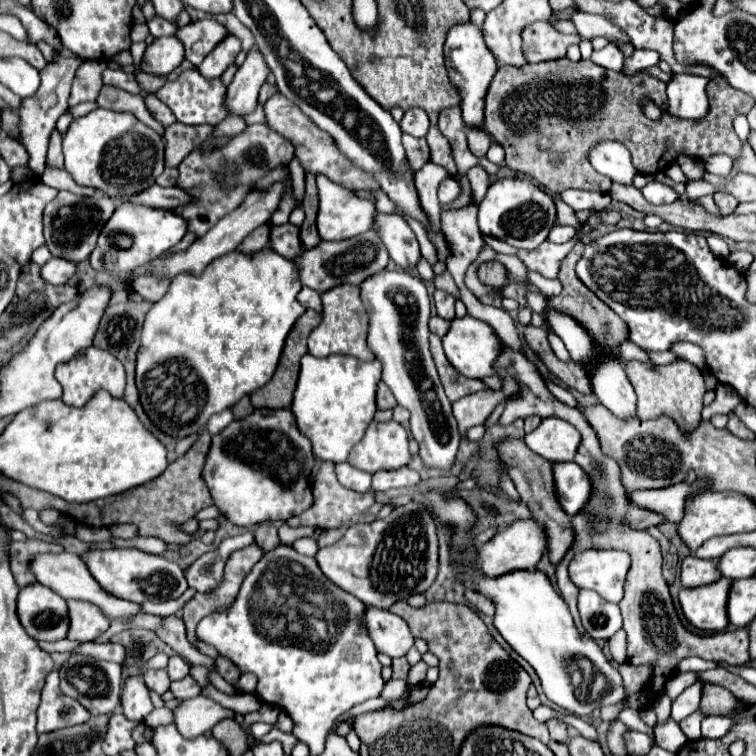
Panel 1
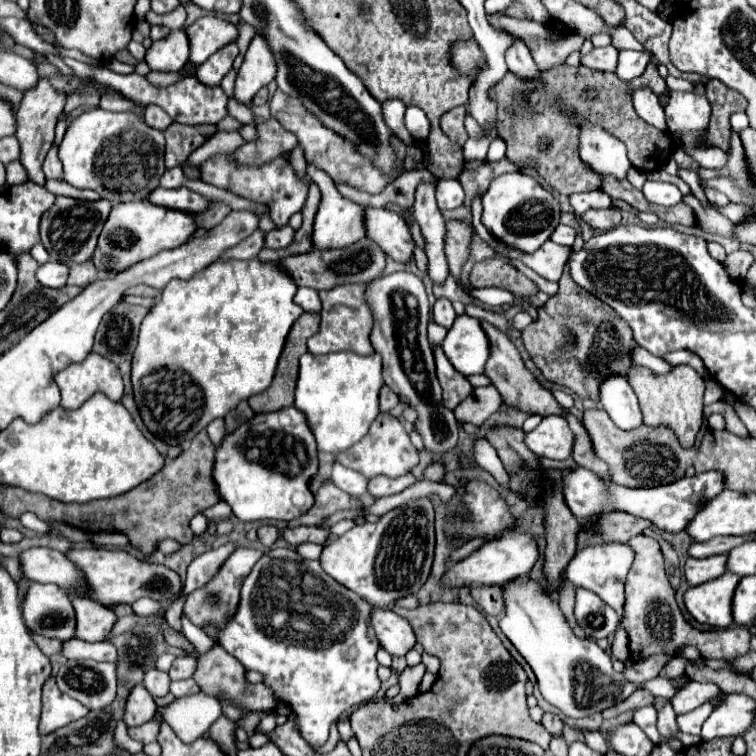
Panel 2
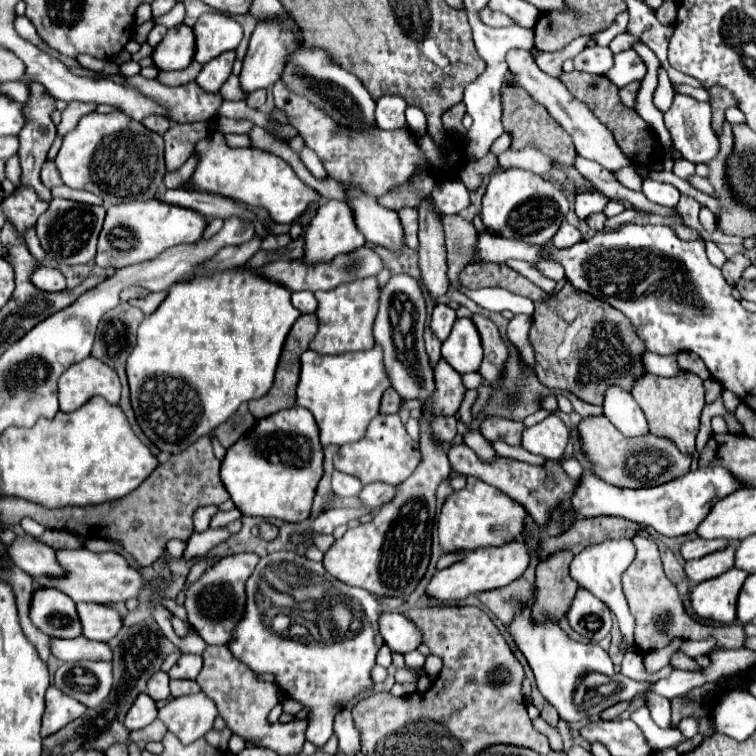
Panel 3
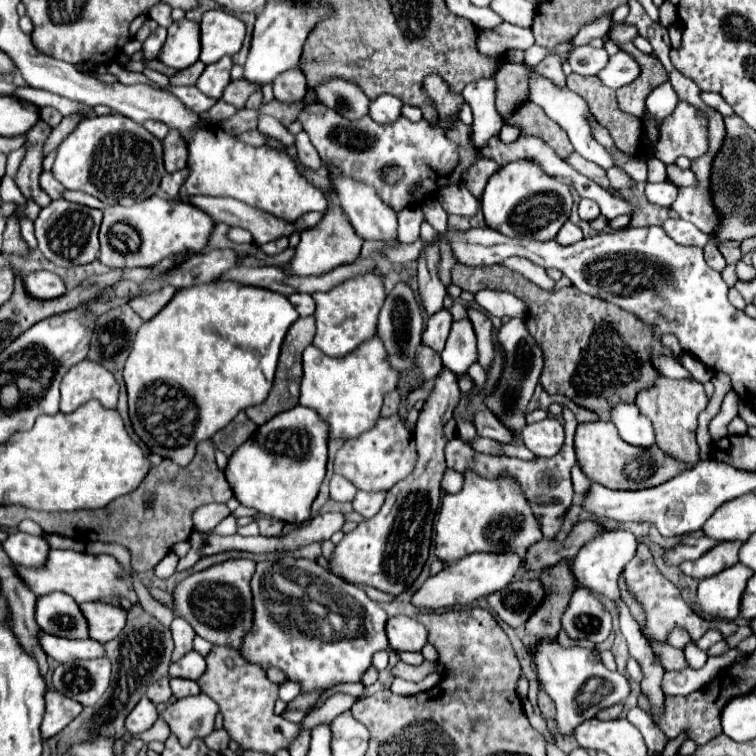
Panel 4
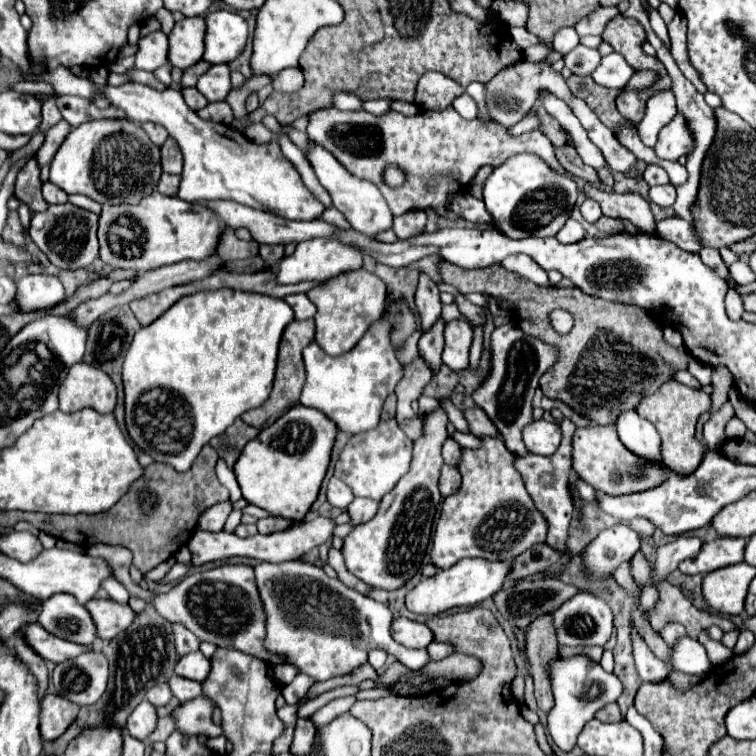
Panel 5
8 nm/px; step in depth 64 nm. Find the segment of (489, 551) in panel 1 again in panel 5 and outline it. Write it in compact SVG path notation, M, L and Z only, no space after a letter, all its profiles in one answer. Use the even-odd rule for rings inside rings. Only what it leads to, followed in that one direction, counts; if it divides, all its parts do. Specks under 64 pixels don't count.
M464 558L452 568L438 570L434 576L424 578L414 590L408 592L406 596L406 606L408 610L416 614L426 614L426 616L436 616L444 610L450 610L454 606L476 606L482 600L494 596L506 582L508 574L512 572L510 562L492 562L484 558Z

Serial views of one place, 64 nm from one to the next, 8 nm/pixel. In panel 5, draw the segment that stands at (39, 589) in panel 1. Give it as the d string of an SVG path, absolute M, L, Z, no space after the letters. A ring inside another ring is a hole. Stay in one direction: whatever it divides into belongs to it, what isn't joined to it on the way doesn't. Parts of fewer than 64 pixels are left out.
M54 594L40 604L38 624L50 634L78 642L78 644L94 644L94 622L86 608L76 602L74 596Z

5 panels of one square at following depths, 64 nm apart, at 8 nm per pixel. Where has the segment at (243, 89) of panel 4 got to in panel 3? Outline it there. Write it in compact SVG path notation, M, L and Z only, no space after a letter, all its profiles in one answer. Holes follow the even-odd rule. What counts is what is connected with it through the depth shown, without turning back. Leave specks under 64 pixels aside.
M230 76L222 88L220 88L220 94L224 96L224 100L244 100L244 94L242 94L242 88L240 88L240 82L238 82L238 76Z

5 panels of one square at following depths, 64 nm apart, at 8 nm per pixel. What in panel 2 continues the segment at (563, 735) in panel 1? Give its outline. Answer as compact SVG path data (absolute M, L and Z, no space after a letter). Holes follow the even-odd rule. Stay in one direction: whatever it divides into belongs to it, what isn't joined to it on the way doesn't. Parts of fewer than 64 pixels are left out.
M546 712L544 714L544 718L542 718L542 724L544 724L544 728L552 734L552 736L562 736L562 730L564 730L564 722L556 716L556 714L550 714L550 712Z

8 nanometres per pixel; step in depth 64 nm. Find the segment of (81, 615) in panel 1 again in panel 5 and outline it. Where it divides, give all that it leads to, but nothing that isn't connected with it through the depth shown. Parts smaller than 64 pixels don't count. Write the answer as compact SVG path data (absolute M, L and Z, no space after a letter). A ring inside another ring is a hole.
M94 598L86 602L84 608L90 612L96 626L96 636L100 640L112 640L114 636L124 632L136 616L136 612L130 606L102 598Z

